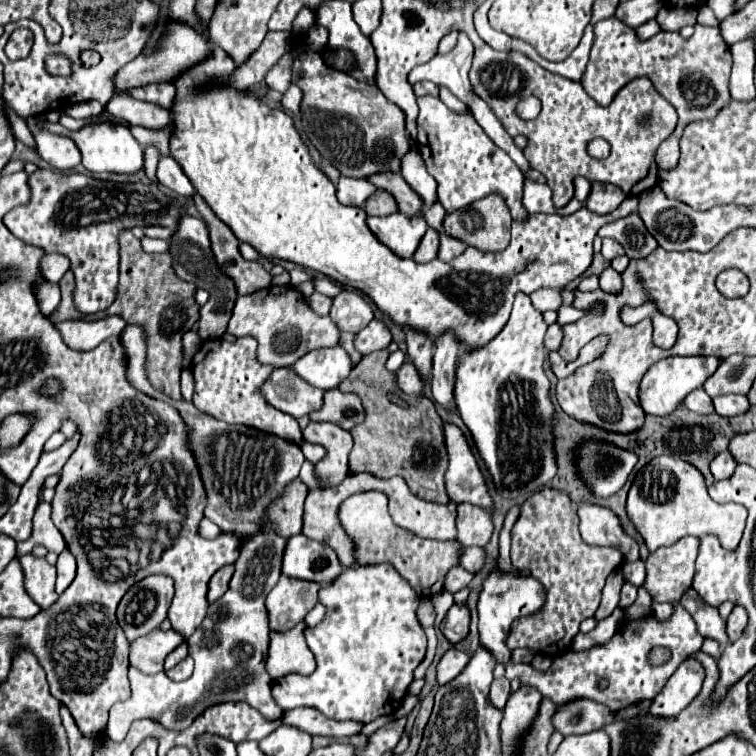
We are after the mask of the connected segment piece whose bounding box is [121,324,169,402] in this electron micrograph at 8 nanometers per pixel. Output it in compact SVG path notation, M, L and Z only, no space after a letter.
M125 326L123 334L121 334L121 342L123 342L123 348L125 348L125 354L127 354L127 382L131 382L131 386L135 386L139 392L147 394L149 398L157 398L157 400L163 400L167 402L169 398L161 392L157 392L147 376L143 374L145 372L145 340L143 340L143 332L139 326Z

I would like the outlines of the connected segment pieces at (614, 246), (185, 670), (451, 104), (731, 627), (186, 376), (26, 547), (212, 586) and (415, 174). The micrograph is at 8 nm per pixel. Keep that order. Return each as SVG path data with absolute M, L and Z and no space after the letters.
M603 238L603 250L601 250L601 254L603 254L605 260L613 260L615 256L621 256L621 254L625 254L625 252L623 252L623 246L621 246L617 240Z
M187 656L183 662L179 662L175 668L167 670L165 674L171 678L171 680L187 680L193 672L193 660Z
M441 88L441 100L443 100L443 103L450 108L451 110L462 113L462 114L471 114L469 111L467 105L465 105L463 102L457 100L451 92L447 92L445 88Z
M735 606L733 612L727 618L727 636L729 636L729 642L735 642L743 634L745 626L747 626L747 612L743 610L743 606Z
M191 372L181 374L181 394L183 394L183 400L191 400L191 396L193 396L193 376L191 376Z
M39 502L33 516L33 534L28 540L17 543L17 557L31 553L35 546L45 546L55 554L65 550L65 540L51 520L51 506L47 502Z
M227 564L227 566L223 566L219 572L215 573L215 576L211 578L211 582L209 582L209 602L215 602L217 598L221 598L225 592L227 592L227 584L229 584L229 580L231 580L231 574L233 574L233 570L235 570L235 566L233 564Z
M415 148L401 158L401 174L405 182L421 196L423 206L429 208L437 202L437 182L431 178L431 174L427 174L425 164Z

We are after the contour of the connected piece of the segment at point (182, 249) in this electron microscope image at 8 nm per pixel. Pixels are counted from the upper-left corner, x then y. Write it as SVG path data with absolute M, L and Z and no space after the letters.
M183 214L179 218L179 224L177 224L173 236L167 242L169 242L169 254L173 258L173 270L175 270L175 274L179 278L187 280L187 282L193 282L197 288L203 288L209 294L213 294L213 298L201 308L201 320L198 321L197 332L193 328L193 330L185 332L185 336L183 336L181 370L185 370L185 368L191 366L191 358L199 350L201 340L213 340L221 338L225 334L225 328L227 328L227 322L231 318L231 310L233 310L237 292L235 292L233 282L215 264L215 258L213 258L213 252L211 252L211 242L209 242L209 232L207 232L207 226L205 226L203 220Z

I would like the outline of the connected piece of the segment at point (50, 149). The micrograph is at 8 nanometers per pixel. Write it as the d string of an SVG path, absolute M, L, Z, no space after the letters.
M33 118L27 120L29 128L33 130L35 142L37 142L37 152L43 160L47 160L53 168L65 172L81 164L81 154L75 142L69 136L57 136L51 132L37 132Z

